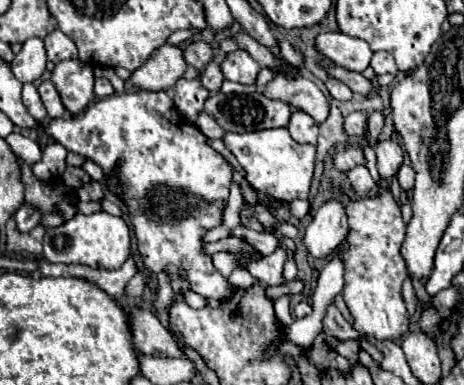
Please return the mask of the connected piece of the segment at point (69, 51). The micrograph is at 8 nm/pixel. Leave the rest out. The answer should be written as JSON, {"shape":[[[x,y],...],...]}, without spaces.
{"shape":[[[55,28],[51,34],[45,36],[45,48],[47,48],[47,58],[51,62],[77,58],[75,42],[71,38],[67,38],[59,28]]]}

